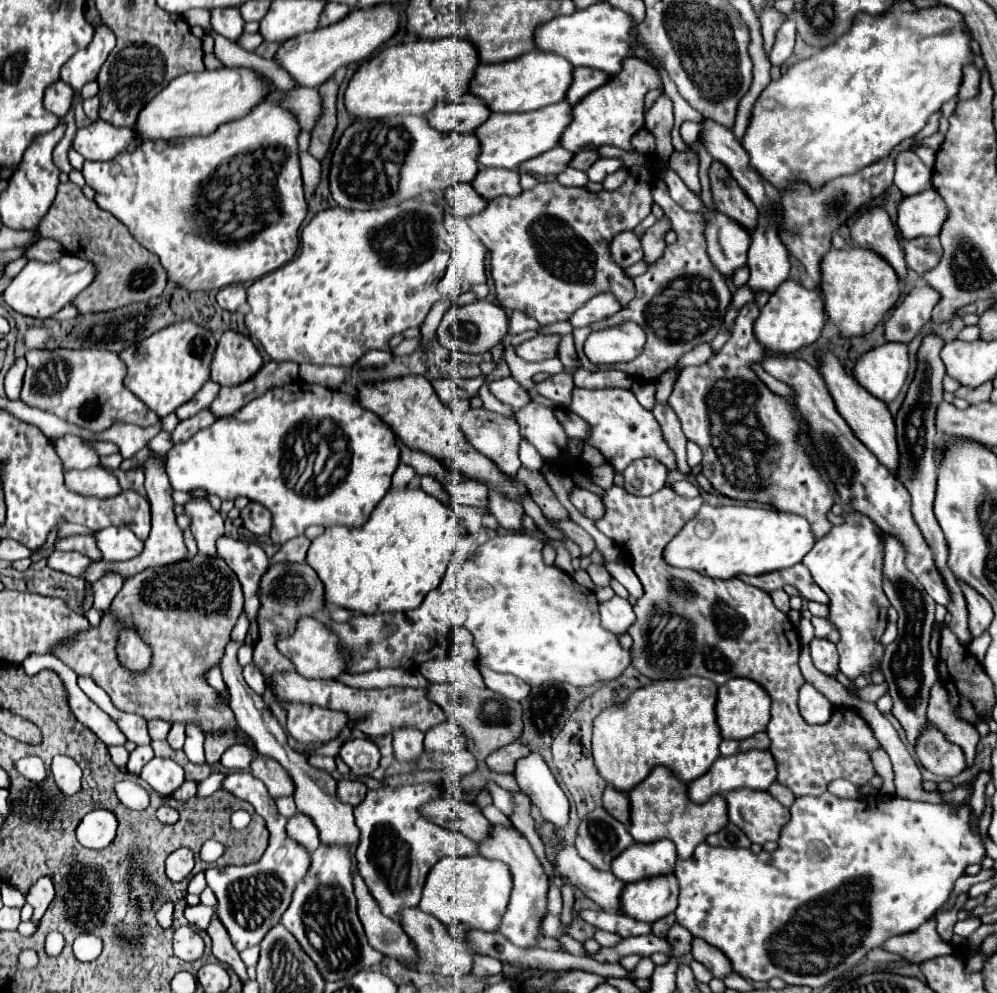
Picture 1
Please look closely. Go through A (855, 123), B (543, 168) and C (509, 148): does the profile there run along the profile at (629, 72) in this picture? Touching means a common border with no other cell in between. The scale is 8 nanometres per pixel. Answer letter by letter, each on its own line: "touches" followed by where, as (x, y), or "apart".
A: apart
B: touches (567, 149)
C: touches (566, 126)

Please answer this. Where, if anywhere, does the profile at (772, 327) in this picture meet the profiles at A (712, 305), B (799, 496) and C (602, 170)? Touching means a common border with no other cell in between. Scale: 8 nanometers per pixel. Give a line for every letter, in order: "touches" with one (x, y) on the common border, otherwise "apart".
A: apart
B: touches (753, 333)
C: apart

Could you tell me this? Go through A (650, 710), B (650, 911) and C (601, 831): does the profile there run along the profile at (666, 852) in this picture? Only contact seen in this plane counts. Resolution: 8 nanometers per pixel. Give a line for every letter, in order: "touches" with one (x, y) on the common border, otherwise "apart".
A: apart
B: touches (648, 878)
C: touches (619, 854)

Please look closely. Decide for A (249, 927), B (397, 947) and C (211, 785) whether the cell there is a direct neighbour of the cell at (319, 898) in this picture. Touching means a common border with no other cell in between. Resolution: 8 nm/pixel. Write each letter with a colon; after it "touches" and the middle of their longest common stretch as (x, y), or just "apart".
A: touches (296, 886)
B: touches (360, 920)
C: apart

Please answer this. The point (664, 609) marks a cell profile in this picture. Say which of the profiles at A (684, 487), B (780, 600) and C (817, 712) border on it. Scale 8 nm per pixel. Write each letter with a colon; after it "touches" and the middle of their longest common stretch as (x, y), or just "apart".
A: touches (683, 497)
B: touches (775, 605)
C: touches (803, 717)

